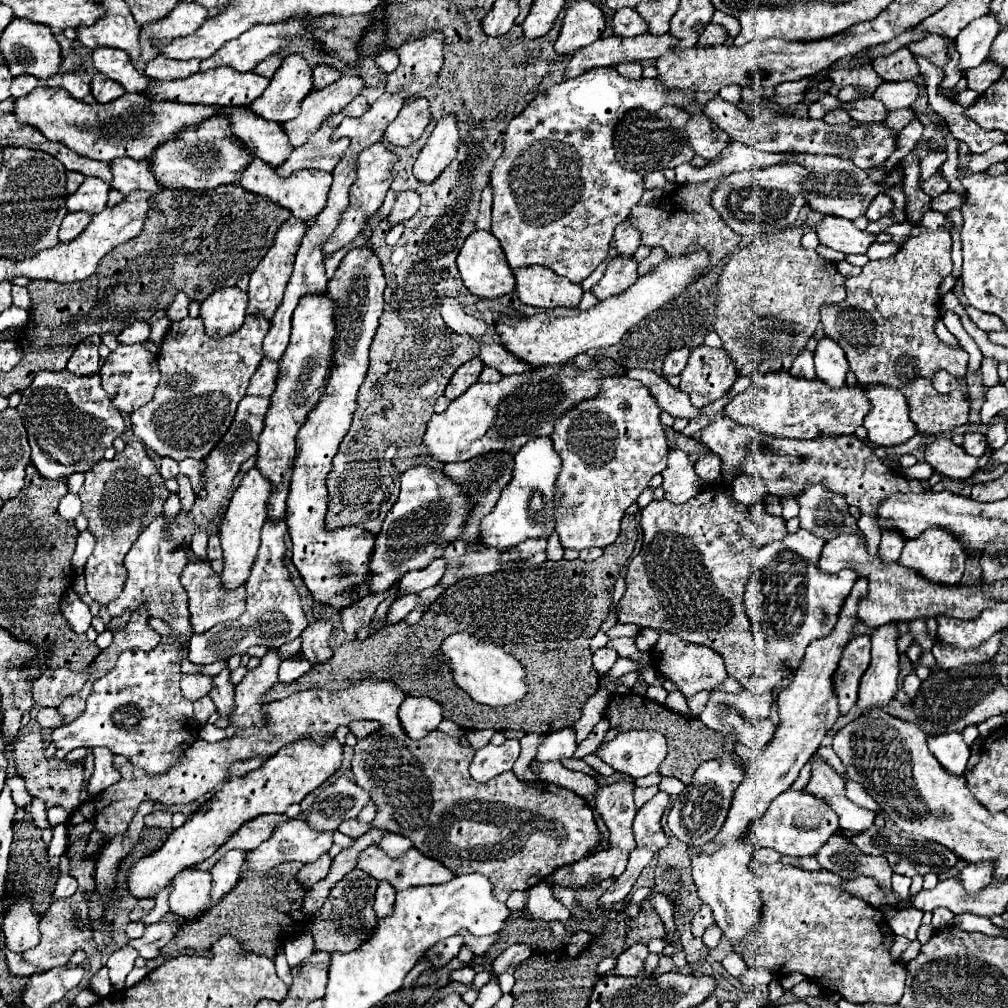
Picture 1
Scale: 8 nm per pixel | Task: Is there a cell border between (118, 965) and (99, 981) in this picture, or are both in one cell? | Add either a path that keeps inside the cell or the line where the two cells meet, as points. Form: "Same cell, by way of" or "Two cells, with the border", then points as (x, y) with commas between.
Two cells, with the border (107, 965), (108, 975), (113, 990)

